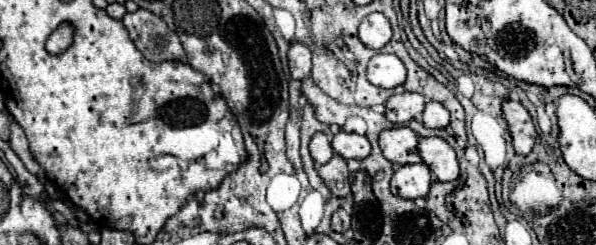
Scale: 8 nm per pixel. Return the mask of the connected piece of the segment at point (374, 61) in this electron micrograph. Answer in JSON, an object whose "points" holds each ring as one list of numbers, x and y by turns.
{"points":[[375,54,369,60,367,80,371,84,391,90,391,88,403,84,405,78,407,78,407,70,395,54]]}

